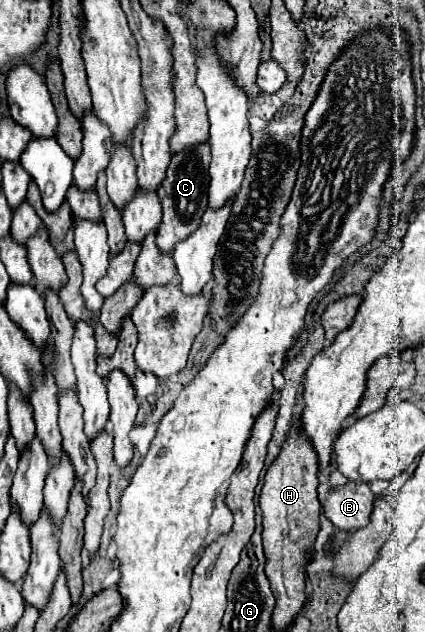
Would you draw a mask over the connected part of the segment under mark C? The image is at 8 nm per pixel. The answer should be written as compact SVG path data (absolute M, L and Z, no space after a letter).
M204 141L192 151L174 153L166 169L166 177L160 183L158 197L162 201L162 223L158 227L156 243L164 253L174 251L174 245L196 231L202 213L208 207L208 165L210 165L210 143Z

